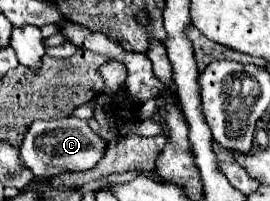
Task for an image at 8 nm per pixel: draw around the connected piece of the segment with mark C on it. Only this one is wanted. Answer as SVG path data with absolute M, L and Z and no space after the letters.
M67 116L61 120L37 120L31 124L23 144L19 146L23 164L31 168L31 172L39 178L49 178L49 176L59 176L63 172L81 172L93 168L105 154L107 142L103 142L87 122Z

